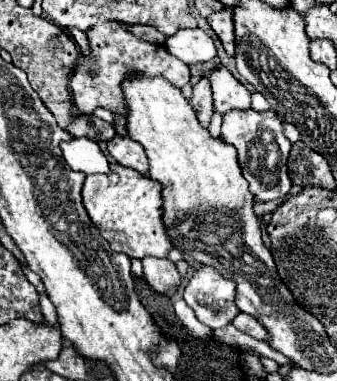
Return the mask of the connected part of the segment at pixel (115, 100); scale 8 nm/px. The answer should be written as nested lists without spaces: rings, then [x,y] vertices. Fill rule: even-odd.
[[[110,22],[96,24],[86,32],[86,36],[96,54],[98,70],[92,72],[92,68],[84,56],[78,60],[78,64],[74,68],[74,74],[70,80],[70,90],[72,90],[74,102],[76,102],[80,114],[92,114],[96,106],[108,108],[110,112],[124,114],[126,108],[124,108],[124,96],[120,92],[120,84],[122,84],[124,76],[130,72],[138,72],[138,74],[146,74],[146,76],[162,74],[178,88],[182,88],[190,80],[190,68],[184,62],[180,62],[178,58],[174,58],[172,54],[168,54],[164,46],[148,44],[148,42],[132,36],[130,32],[126,32],[120,26],[114,26]]]

